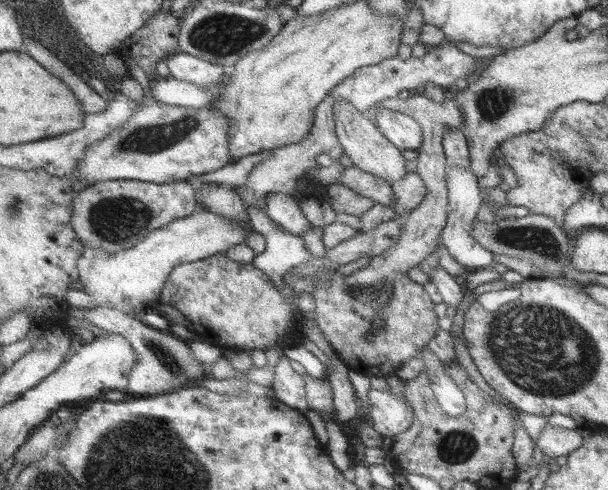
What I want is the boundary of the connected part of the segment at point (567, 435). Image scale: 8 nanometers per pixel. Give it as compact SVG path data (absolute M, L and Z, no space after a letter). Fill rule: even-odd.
M548 424L536 437L536 445L540 447L543 455L547 455L552 460L561 455L567 456L578 449L578 446L582 446L582 444L584 444L584 438L578 431L552 427Z

